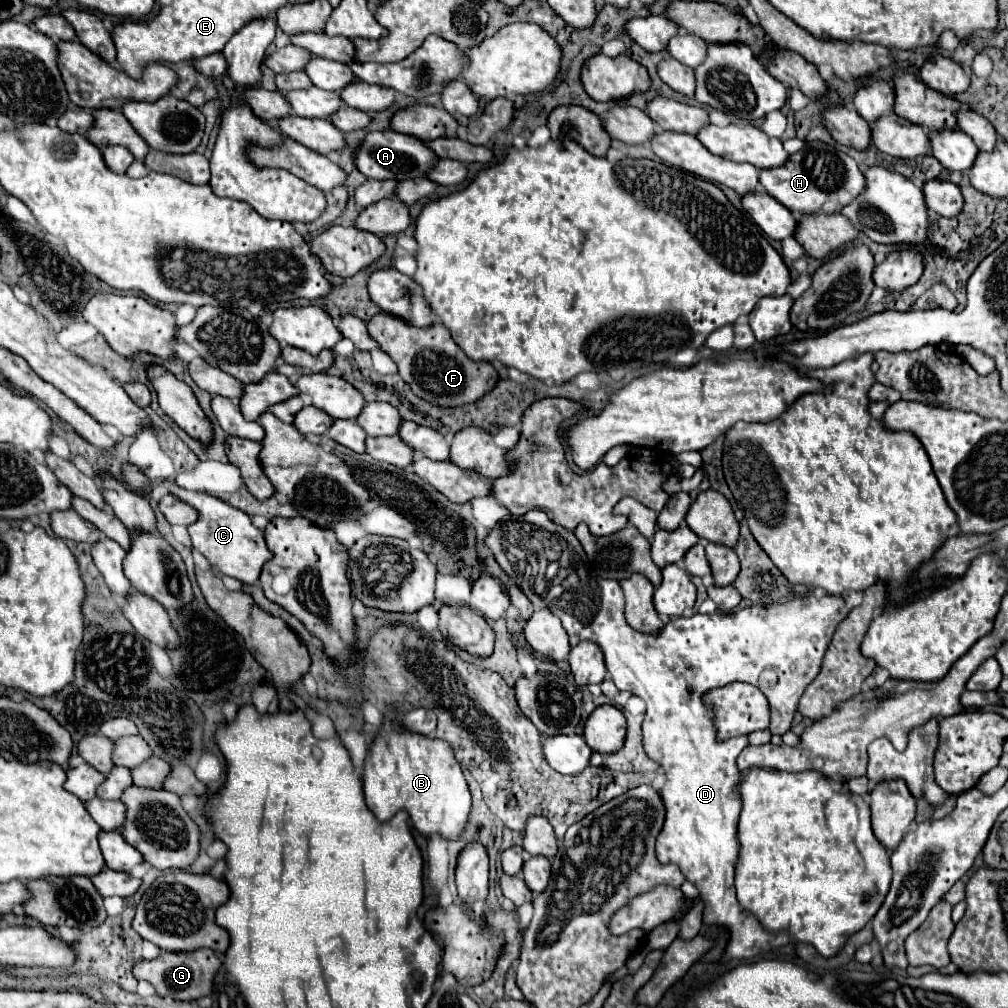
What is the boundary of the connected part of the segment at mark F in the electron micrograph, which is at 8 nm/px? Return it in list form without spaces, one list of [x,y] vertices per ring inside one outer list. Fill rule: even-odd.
[[[378,313],[368,321],[368,333],[398,365],[400,377],[412,387],[412,391],[430,403],[444,407],[474,403],[496,385],[496,369],[486,361],[468,359],[464,351],[452,341],[452,335],[442,323],[418,329],[394,315]]]

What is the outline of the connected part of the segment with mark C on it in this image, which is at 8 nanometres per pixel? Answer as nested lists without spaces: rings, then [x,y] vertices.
[[[160,481],[160,485],[166,487],[168,491],[172,491],[172,495],[186,501],[200,513],[198,521],[188,527],[192,547],[196,551],[200,551],[210,561],[210,565],[216,571],[220,571],[222,575],[230,575],[242,583],[256,583],[264,563],[272,557],[272,553],[268,551],[268,547],[264,543],[262,531],[250,523],[250,517],[246,513],[242,513],[240,509],[234,509],[232,505],[224,503],[218,497],[180,489],[174,481]]]

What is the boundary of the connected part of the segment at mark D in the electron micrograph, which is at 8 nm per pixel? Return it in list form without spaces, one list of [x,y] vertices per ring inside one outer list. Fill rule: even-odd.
[[[530,511],[530,513],[522,515],[522,517],[514,517],[514,515],[512,515],[510,519],[500,521],[500,525],[496,525],[496,527],[490,531],[490,535],[488,535],[488,539],[486,539],[486,545],[492,549],[492,553],[494,553],[496,561],[498,561],[498,565],[500,565],[508,575],[514,577],[514,581],[516,581],[518,587],[526,593],[526,597],[532,601],[534,607],[538,607],[538,609],[550,609],[556,617],[560,617],[562,627],[566,629],[572,647],[578,645],[580,641],[594,641],[596,645],[600,645],[600,649],[602,649],[602,653],[604,653],[604,657],[606,657],[606,667],[608,667],[610,679],[616,683],[616,687],[618,687],[620,691],[630,691],[632,695],[638,695],[638,697],[642,697],[642,699],[646,701],[648,711],[646,711],[646,719],[644,719],[644,749],[646,749],[648,757],[650,757],[652,761],[656,761],[660,767],[664,767],[664,771],[666,771],[666,785],[660,789],[660,795],[662,795],[664,805],[666,805],[666,823],[664,823],[662,833],[660,833],[658,839],[656,839],[656,857],[658,857],[662,863],[676,863],[676,865],[680,867],[680,871],[684,873],[684,877],[686,877],[690,883],[696,885],[696,889],[700,891],[700,897],[702,897],[704,903],[706,903],[706,909],[704,909],[704,923],[706,923],[706,925],[716,925],[716,923],[718,923],[718,925],[730,927],[730,941],[728,941],[728,949],[726,949],[726,953],[724,953],[724,959],[728,961],[728,959],[732,959],[732,957],[734,957],[734,959],[756,957],[756,955],[760,955],[760,953],[764,953],[764,951],[768,951],[768,949],[772,949],[772,947],[778,947],[778,945],[788,943],[788,941],[790,941],[788,933],[786,933],[786,937],[784,937],[782,933],[772,933],[772,931],[764,929],[764,927],[760,925],[760,921],[758,921],[750,911],[746,911],[746,909],[742,909],[742,907],[738,905],[736,889],[734,889],[734,867],[736,867],[736,857],[738,857],[738,851],[740,851],[740,849],[738,849],[738,837],[736,837],[738,829],[736,829],[736,827],[738,827],[738,817],[740,817],[742,801],[740,801],[740,793],[738,793],[740,771],[738,771],[738,767],[736,767],[736,757],[740,755],[740,751],[742,751],[744,747],[748,747],[748,737],[736,737],[736,739],[720,741],[720,739],[716,737],[716,733],[712,733],[712,729],[716,729],[716,727],[714,727],[714,717],[712,717],[712,711],[710,711],[708,707],[704,707],[702,695],[704,695],[706,691],[714,689],[714,687],[722,687],[724,683],[734,683],[734,681],[752,683],[752,685],[758,687],[758,689],[766,695],[766,699],[768,699],[768,705],[770,705],[770,731],[772,731],[772,733],[782,733],[782,735],[784,735],[786,731],[790,731],[790,723],[792,723],[792,717],[794,717],[794,713],[796,713],[798,699],[800,699],[800,695],[804,693],[804,689],[810,685],[810,681],[816,679],[816,675],[820,673],[820,661],[818,661],[818,659],[822,659],[822,655],[826,653],[826,649],[828,649],[828,645],[830,645],[830,641],[832,641],[832,635],[834,635],[838,623],[848,615],[844,597],[824,595],[822,599],[816,599],[814,595],[808,595],[808,597],[794,597],[792,601],[780,603],[780,605],[750,605],[750,607],[744,607],[744,609],[734,611],[734,613],[720,613],[720,611],[710,613],[710,615],[700,615],[700,613],[696,613],[696,615],[692,615],[692,619],[686,619],[686,617],[672,619],[672,621],[660,631],[660,635],[652,637],[652,635],[644,635],[644,633],[640,633],[640,631],[632,631],[632,629],[630,629],[630,625],[628,625],[626,619],[624,619],[624,595],[622,595],[622,589],[620,589],[618,581],[606,581],[606,579],[596,577],[596,575],[592,573],[592,567],[588,565],[588,557],[586,557],[582,545],[578,543],[578,539],[574,537],[574,533],[568,531],[568,529],[564,529],[564,527],[560,527],[560,525],[554,525],[554,523],[546,517],[546,513],[542,513],[542,511]]]

